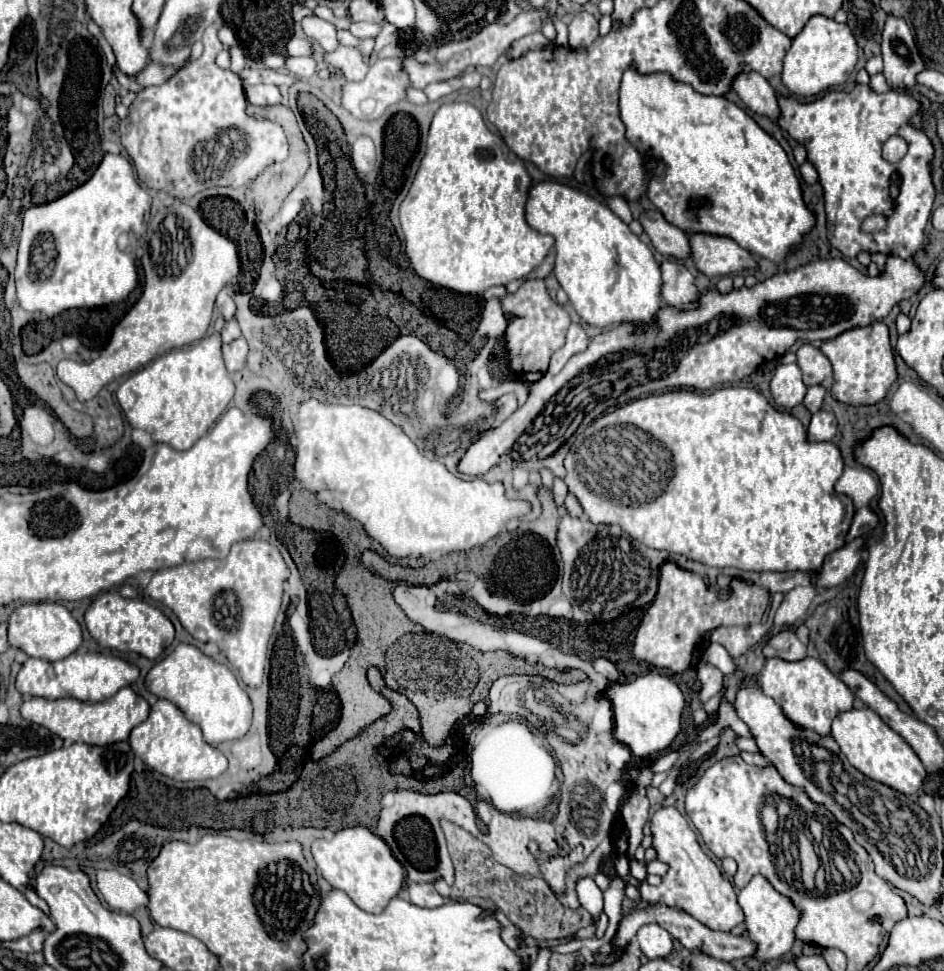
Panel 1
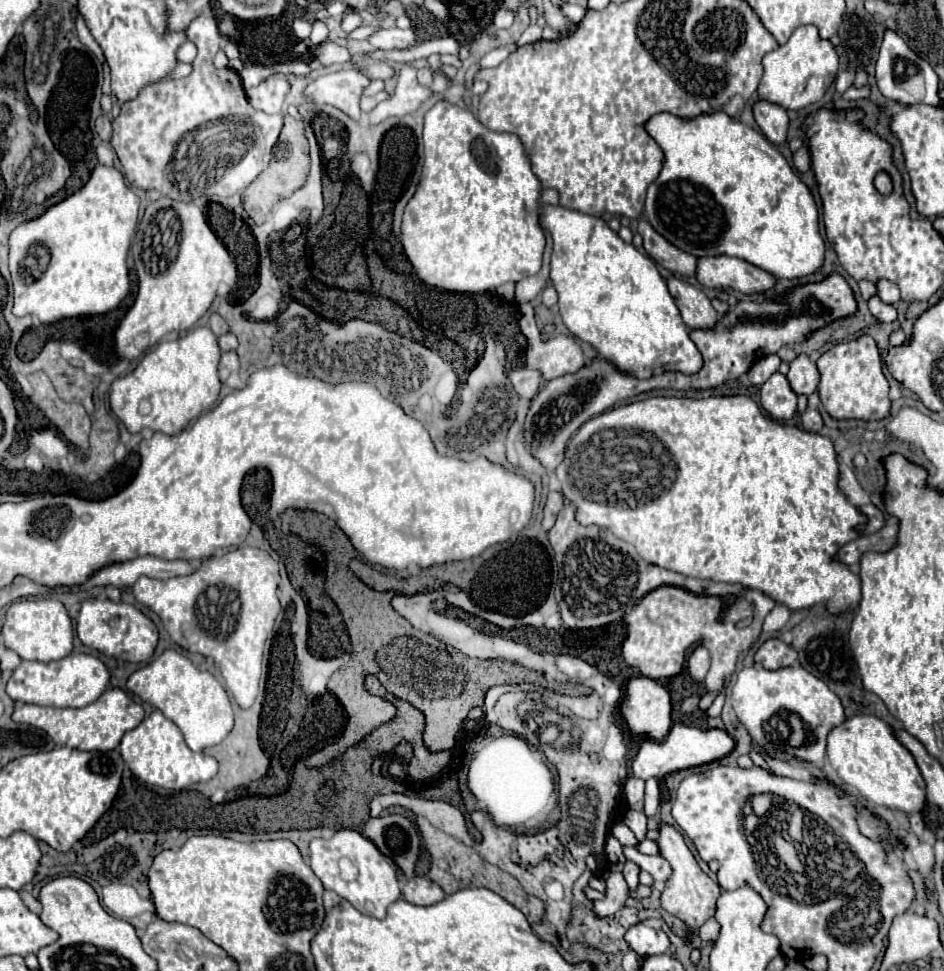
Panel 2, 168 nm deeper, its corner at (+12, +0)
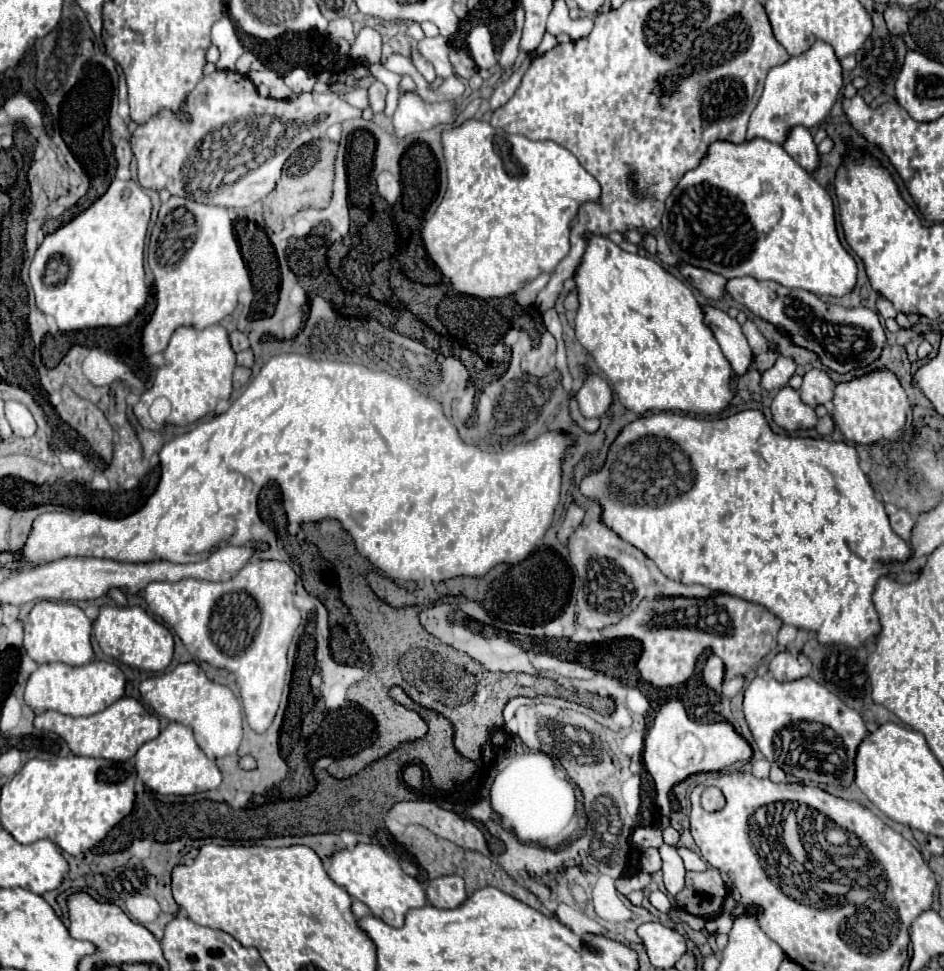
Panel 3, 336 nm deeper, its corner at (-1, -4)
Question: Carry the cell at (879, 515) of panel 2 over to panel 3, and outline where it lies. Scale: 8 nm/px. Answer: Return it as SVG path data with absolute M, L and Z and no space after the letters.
M898 509L896 513L890 515L890 527L892 527L892 531L898 537L902 537L904 541L910 541L910 529L912 529L912 525L914 525L914 521L912 521L912 517L910 517L910 513L906 509Z

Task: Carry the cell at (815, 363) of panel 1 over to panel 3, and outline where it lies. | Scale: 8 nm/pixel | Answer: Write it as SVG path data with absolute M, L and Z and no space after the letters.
M810 369L804 375L800 395L806 405L810 407L826 405L828 401L832 401L832 391L834 391L834 383L824 369Z

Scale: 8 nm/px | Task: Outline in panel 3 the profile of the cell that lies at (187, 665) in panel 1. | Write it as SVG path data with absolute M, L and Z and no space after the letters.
M180 663L164 675L144 679L140 683L140 695L158 715L192 727L196 743L210 759L238 751L242 741L242 705L230 687L210 681L198 663Z

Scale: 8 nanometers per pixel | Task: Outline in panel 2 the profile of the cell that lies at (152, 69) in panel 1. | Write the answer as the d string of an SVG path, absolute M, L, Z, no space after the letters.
M185 41L185 45L181 45L181 49L177 51L177 59L181 63L191 63L197 55L197 47L191 43L191 41Z

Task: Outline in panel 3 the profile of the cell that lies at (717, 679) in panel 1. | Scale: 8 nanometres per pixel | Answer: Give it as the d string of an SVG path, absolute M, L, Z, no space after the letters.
M710 655L706 665L704 665L702 677L704 677L704 683L710 689L720 693L720 685L722 685L722 679L724 679L724 663L722 663L722 659L716 657L716 655Z

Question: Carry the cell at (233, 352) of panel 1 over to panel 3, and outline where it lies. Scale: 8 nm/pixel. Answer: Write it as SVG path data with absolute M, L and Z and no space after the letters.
M236 367L234 369L234 389L242 389L250 381L250 369L248 367Z

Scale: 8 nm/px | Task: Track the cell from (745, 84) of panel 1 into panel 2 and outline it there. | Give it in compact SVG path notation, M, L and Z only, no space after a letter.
M757 101L753 105L753 113L755 113L755 121L757 121L761 133L773 145L783 145L787 141L789 117L787 117L785 109L781 109L779 105L767 103L767 101Z

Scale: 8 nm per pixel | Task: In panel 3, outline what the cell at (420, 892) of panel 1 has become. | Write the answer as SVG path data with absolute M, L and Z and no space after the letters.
M448 875L448 877L432 879L426 887L426 899L432 907L438 907L438 909L458 907L466 899L466 889L464 889L462 877Z

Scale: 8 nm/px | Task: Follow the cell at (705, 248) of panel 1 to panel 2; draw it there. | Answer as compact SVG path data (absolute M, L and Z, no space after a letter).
M701 257L697 281L709 289L735 289L743 295L763 293L777 283L773 275L737 257Z

